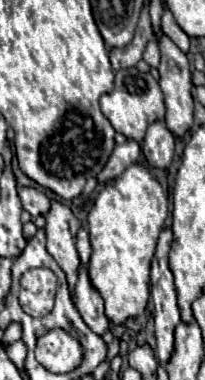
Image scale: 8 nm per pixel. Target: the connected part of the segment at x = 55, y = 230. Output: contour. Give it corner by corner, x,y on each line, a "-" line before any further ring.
52,202
52,208
46,214
48,252
64,270
72,296
74,296
74,286
76,286
78,268
80,268
80,258
76,250
76,234
80,226
82,226
80,220
72,214
68,206
60,202

